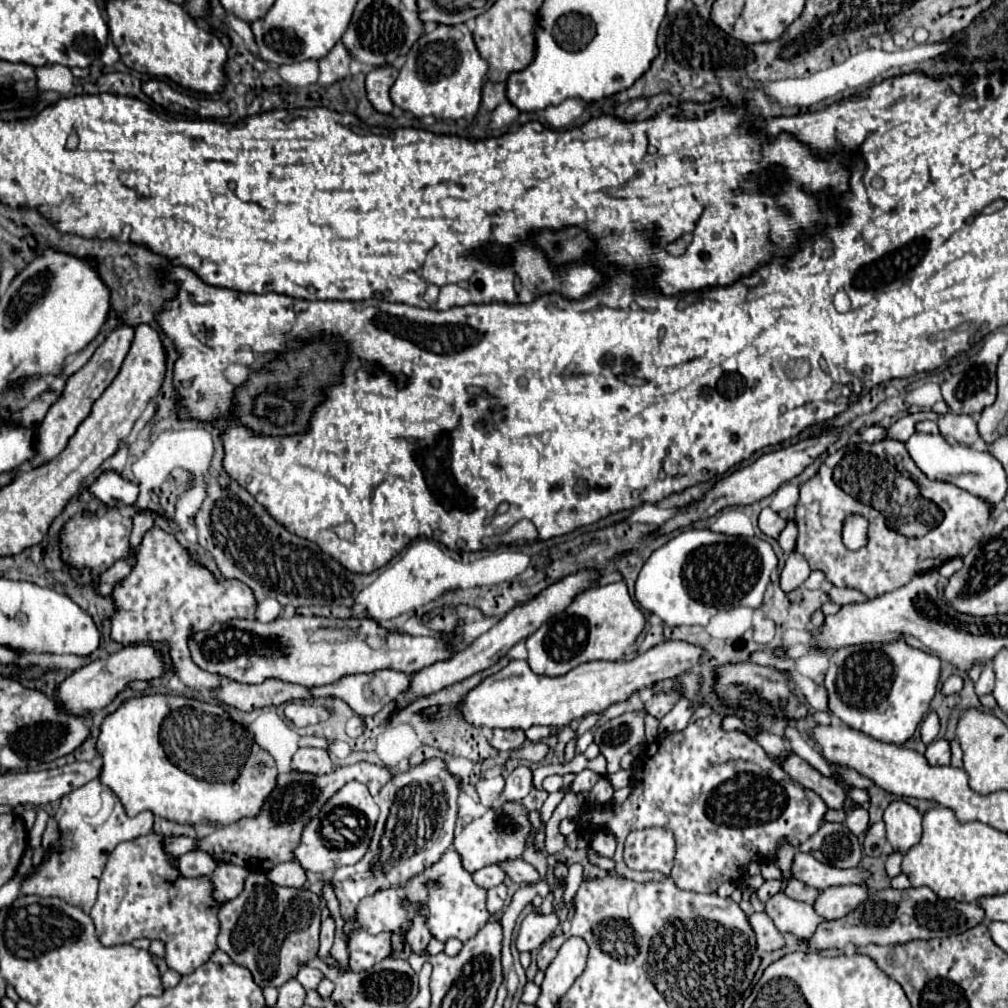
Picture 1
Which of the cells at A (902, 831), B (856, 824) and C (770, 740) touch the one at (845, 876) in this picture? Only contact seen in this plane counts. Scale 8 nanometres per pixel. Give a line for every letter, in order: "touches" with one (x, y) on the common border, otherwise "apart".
A: apart
B: apart
C: apart

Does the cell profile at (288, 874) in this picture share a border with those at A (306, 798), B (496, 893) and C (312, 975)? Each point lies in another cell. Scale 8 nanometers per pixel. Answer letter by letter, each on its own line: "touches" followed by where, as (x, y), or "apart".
A: touches (278, 864)
B: apart
C: apart

